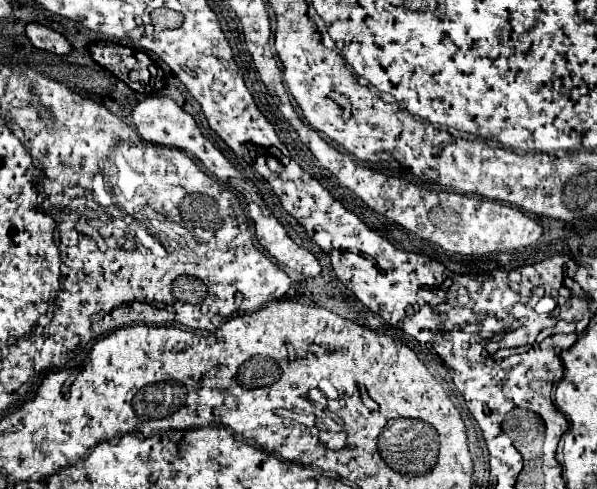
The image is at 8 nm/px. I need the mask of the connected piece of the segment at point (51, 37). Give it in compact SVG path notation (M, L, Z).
M36 22L26 24L26 36L40 50L48 50L48 52L54 52L54 54L68 54L68 52L72 52L68 40L62 34L50 30L50 28L42 26L42 24L36 24Z

